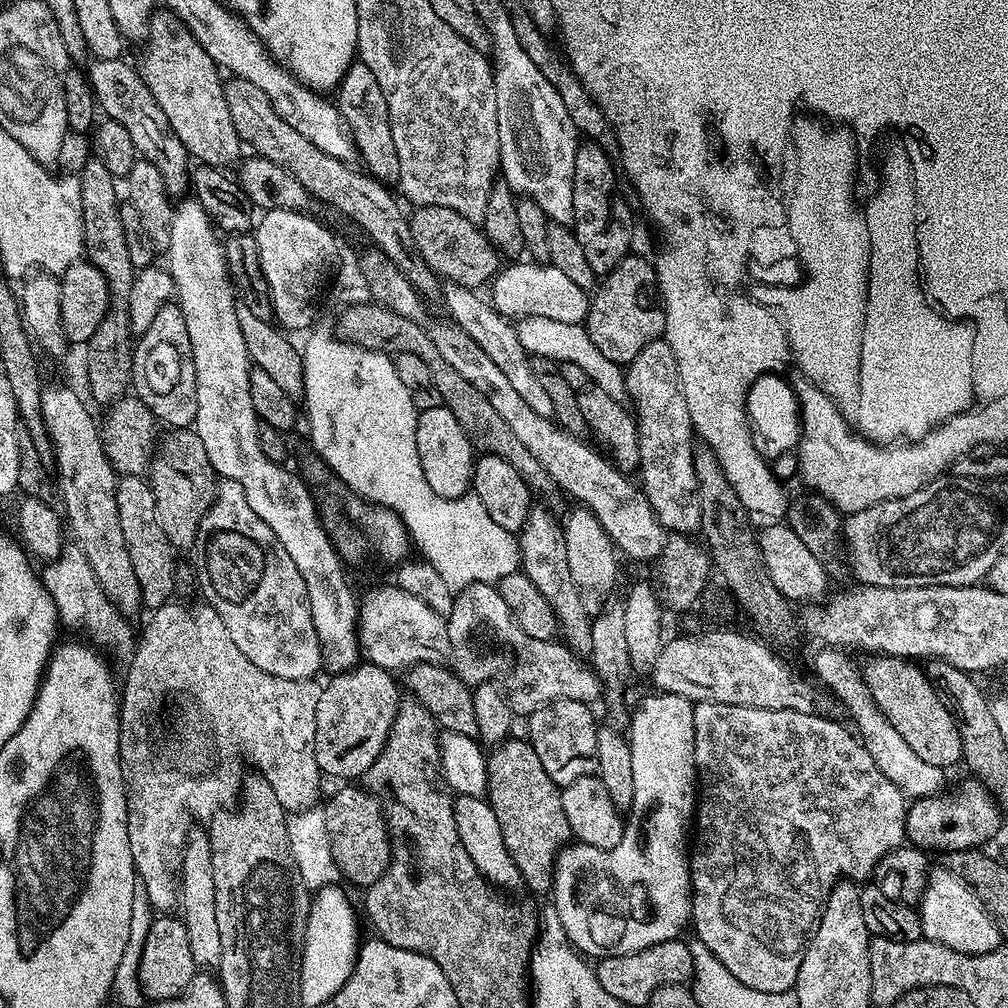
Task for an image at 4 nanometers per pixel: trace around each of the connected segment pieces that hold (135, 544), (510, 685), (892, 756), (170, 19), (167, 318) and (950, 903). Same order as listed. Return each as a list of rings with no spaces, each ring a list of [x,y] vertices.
[[[120,476],[116,481],[116,501],[118,522],[122,522],[126,550],[130,550],[130,562],[142,590],[143,607],[148,610],[161,608],[173,599],[172,591],[176,588],[176,560],[172,557],[173,546],[158,522],[152,485],[144,476]]]
[[[472,583],[461,589],[453,599],[451,614],[446,617],[448,644],[452,670],[464,684],[500,683],[509,697],[513,713],[528,717],[554,701],[582,701],[587,704],[602,694],[602,685],[591,665],[584,663],[567,645],[551,640],[531,638],[517,624],[512,611],[506,606],[499,589],[486,583]]]
[[[820,646],[812,656],[815,679],[831,693],[835,693],[836,699],[844,705],[847,715],[852,715],[856,722],[855,731],[862,737],[864,748],[870,754],[870,758],[874,758],[874,766],[878,766],[878,770],[882,770],[882,774],[886,774],[886,778],[890,778],[890,782],[894,782],[894,786],[898,786],[905,797],[937,795],[943,789],[940,787],[944,784],[945,769],[930,766],[930,762],[925,762],[918,754],[914,754],[914,750],[907,744],[906,738],[898,734],[890,718],[886,718],[886,714],[878,710],[868,684],[864,681],[861,667],[857,667],[855,662],[842,652],[845,651],[836,646]]]
[[[168,10],[153,11],[144,46],[138,63],[142,82],[146,82],[150,94],[154,94],[154,102],[162,106],[166,122],[170,122],[182,146],[186,146],[189,157],[211,168],[231,169],[231,164],[241,159],[242,141],[234,128],[224,96],[225,81],[220,78],[221,69],[191,36],[182,21]]]
[[[179,303],[164,304],[162,310],[158,310],[158,314],[154,316],[154,322],[150,322],[145,332],[139,333],[137,340],[140,341],[135,341],[132,349],[132,379],[130,381],[134,395],[152,411],[152,415],[161,425],[169,424],[167,427],[172,430],[192,428],[198,414],[198,390],[196,389],[190,334],[186,330],[186,318],[182,314]]]
[[[943,866],[933,867],[928,874],[928,885],[924,891],[924,897],[920,899],[918,905],[920,913],[920,930],[925,940],[933,940],[942,946],[950,946],[950,950],[958,950],[962,954],[986,954],[992,952],[995,948],[1001,947],[1002,937],[1000,928],[996,925],[984,909],[984,903],[976,896],[976,892],[966,881],[958,878],[951,870]]]

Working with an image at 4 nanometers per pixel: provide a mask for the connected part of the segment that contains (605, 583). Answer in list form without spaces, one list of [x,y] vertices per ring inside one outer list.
[[[576,506],[576,509],[562,524],[566,538],[566,562],[570,566],[570,578],[574,578],[574,586],[578,586],[578,595],[582,598],[582,606],[586,606],[589,616],[595,618],[609,603],[612,591],[616,588],[616,556],[618,550],[600,524],[600,520],[588,508]]]

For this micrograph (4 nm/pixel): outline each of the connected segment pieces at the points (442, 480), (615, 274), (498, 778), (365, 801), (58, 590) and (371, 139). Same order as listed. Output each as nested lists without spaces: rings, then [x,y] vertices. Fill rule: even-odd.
[[[437,406],[419,413],[416,418],[416,449],[426,474],[426,482],[434,494],[447,500],[458,500],[472,486],[474,449],[449,408]]]
[[[630,254],[625,260],[618,262],[616,269],[599,281],[598,287],[591,293],[588,302],[586,327],[590,342],[594,342],[594,346],[598,346],[598,350],[602,350],[606,358],[610,358],[610,362],[621,366],[631,364],[634,358],[638,358],[642,346],[655,344],[664,335],[664,309],[656,286],[656,270],[653,261],[643,260],[642,257],[636,255]]]
[[[505,738],[487,753],[488,791],[486,799],[491,804],[494,814],[498,814],[498,826],[502,826],[502,842],[510,850],[510,858],[518,866],[523,887],[532,892],[551,893],[555,874],[556,856],[573,839],[570,822],[566,822],[566,810],[562,810],[561,785],[555,784],[546,774],[546,769],[534,754],[527,739],[512,740]]]
[[[340,786],[340,789],[328,800],[328,805],[323,805],[325,816],[326,834],[330,838],[330,850],[333,852],[333,860],[340,868],[341,877],[352,884],[357,884],[360,890],[367,890],[388,869],[392,861],[392,842],[388,834],[388,825],[384,822],[384,811],[380,803],[360,786]]]
[[[65,546],[57,560],[49,560],[43,565],[42,583],[48,591],[48,597],[54,602],[59,623],[68,628],[77,628],[85,632],[97,649],[108,652],[131,653],[138,640],[133,634],[132,624],[127,615],[118,611],[114,602],[106,598],[102,586],[98,586],[98,578],[94,578],[94,570],[90,570],[90,562],[86,562],[86,554],[78,546]]]
[[[359,62],[349,66],[335,93],[334,103],[352,130],[352,141],[356,143],[362,164],[364,160],[363,167],[368,176],[387,186],[395,185],[400,179],[400,167],[398,149],[394,146],[394,130],[390,130],[390,110],[386,106],[386,94],[382,94],[382,86],[378,86],[378,78],[374,78],[370,66]]]

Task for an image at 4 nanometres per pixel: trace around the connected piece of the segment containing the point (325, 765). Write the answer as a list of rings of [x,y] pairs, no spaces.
[[[371,662],[357,663],[355,668],[346,672],[335,673],[332,681],[321,687],[318,698],[318,714],[314,718],[314,754],[325,777],[337,776],[340,782],[356,782],[370,770],[372,763],[382,754],[384,744],[388,741],[398,706],[402,699],[402,688],[396,685],[397,677]]]

